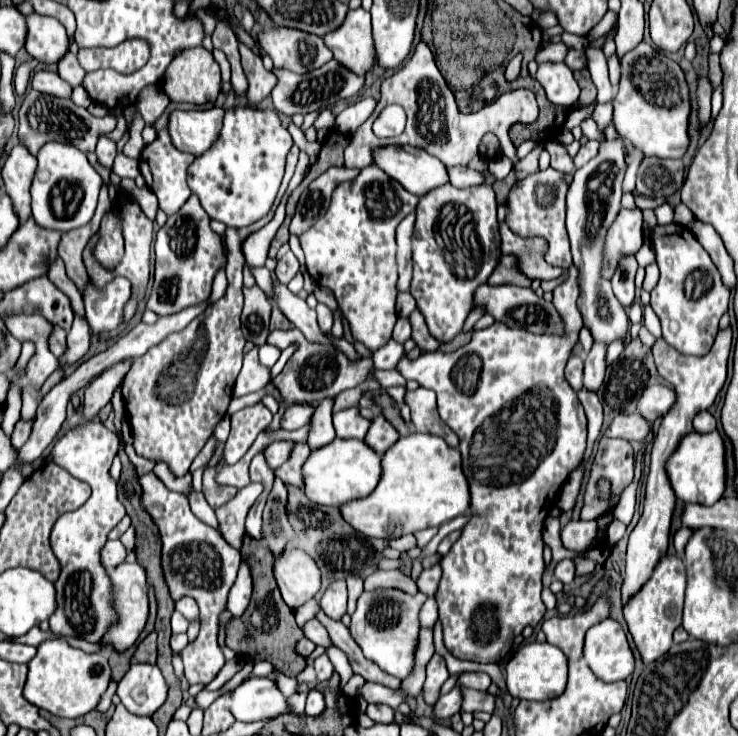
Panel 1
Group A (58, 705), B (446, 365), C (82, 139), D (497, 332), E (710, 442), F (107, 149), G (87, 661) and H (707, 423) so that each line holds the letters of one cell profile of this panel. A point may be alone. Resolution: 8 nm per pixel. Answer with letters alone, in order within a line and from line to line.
A G
B D
C
E
F
H

